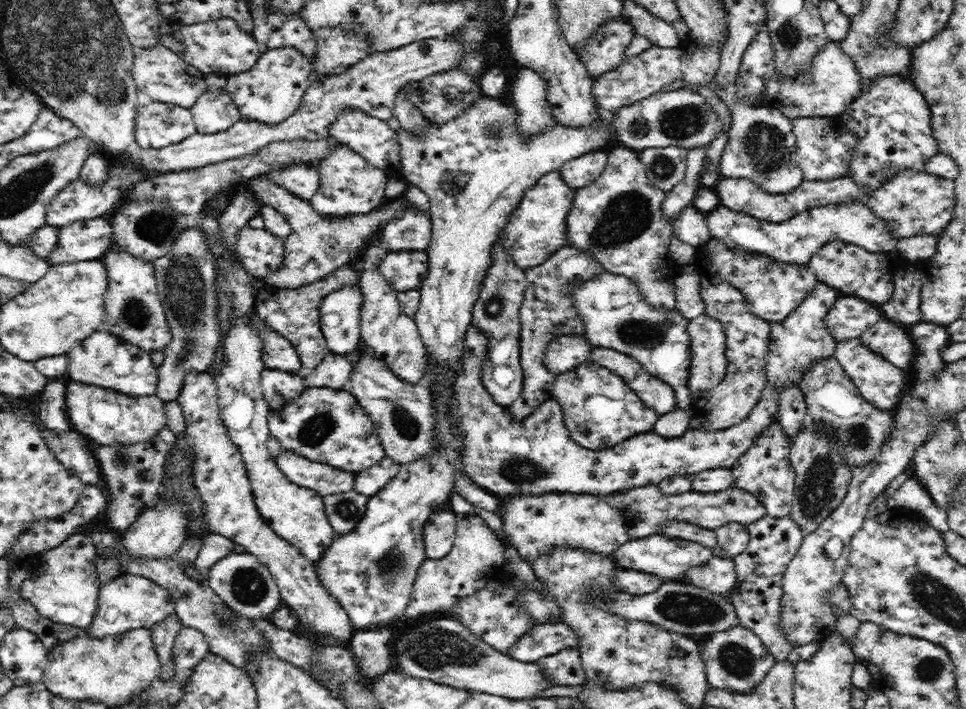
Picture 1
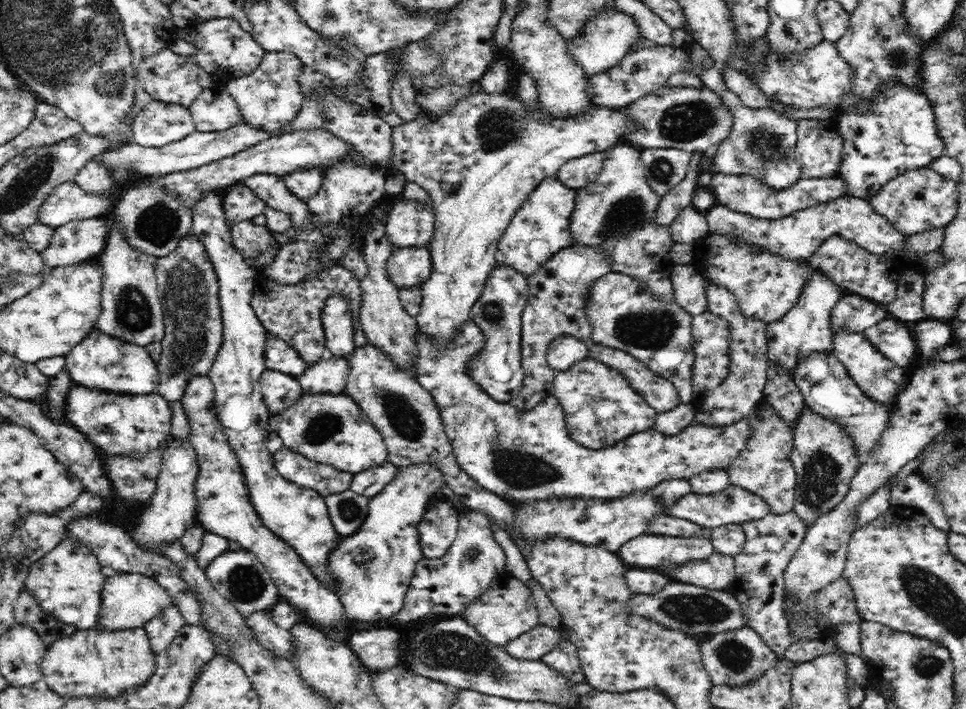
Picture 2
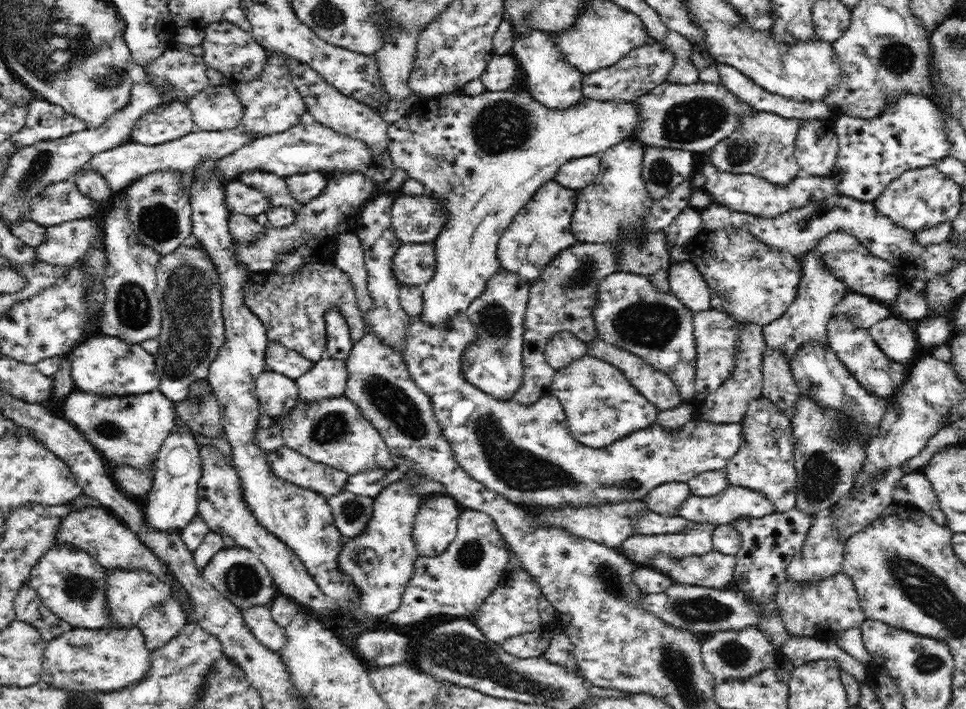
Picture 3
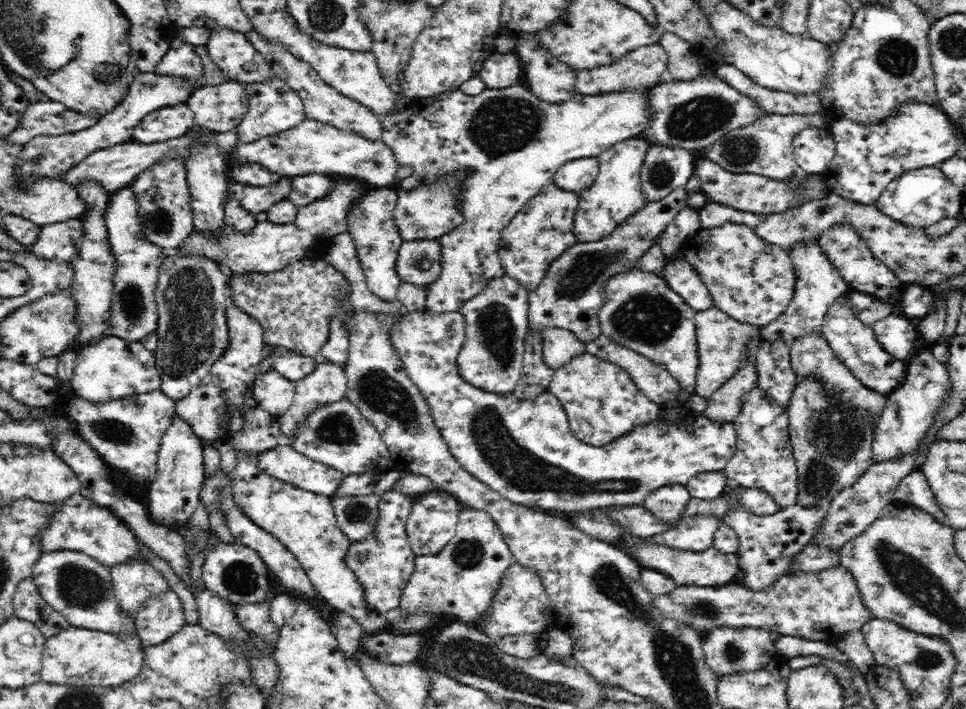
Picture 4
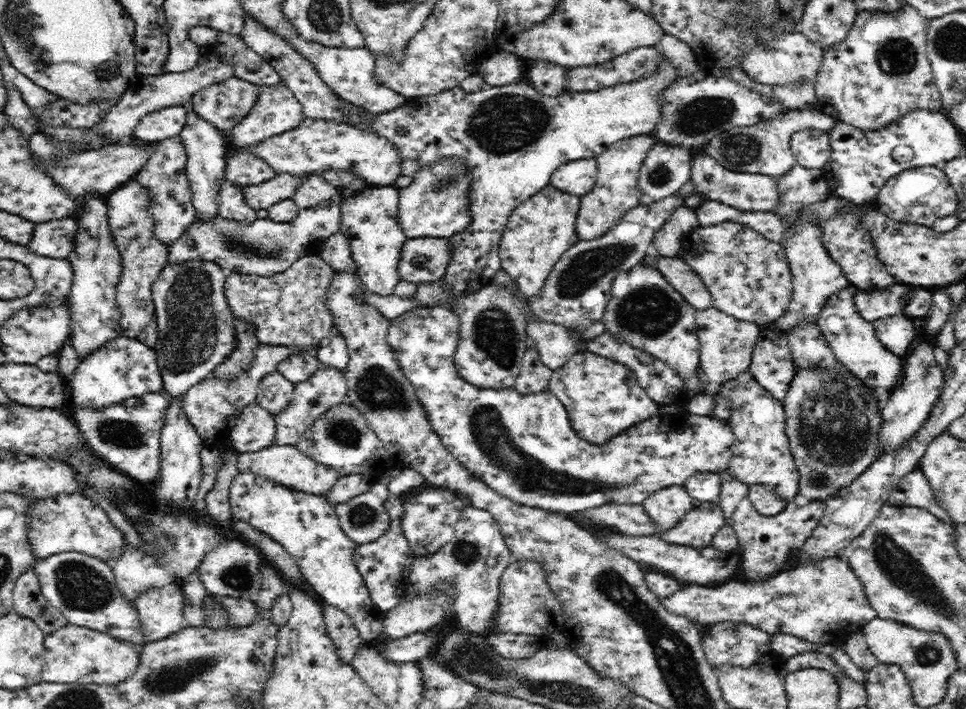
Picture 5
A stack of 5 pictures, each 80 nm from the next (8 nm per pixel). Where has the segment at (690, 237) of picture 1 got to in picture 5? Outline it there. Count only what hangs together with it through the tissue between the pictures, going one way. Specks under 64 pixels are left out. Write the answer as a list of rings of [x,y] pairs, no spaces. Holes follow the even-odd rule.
[[[685,204],[674,208],[670,216],[662,222],[662,226],[654,232],[651,250],[676,257],[682,239],[698,226],[695,209],[688,208]]]

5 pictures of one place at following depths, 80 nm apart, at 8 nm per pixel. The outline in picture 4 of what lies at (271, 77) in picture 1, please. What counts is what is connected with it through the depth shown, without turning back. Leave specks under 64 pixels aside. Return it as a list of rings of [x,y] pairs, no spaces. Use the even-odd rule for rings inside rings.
[[[274,77],[272,80],[254,84],[251,90],[252,98],[249,110],[242,122],[233,129],[238,144],[248,145],[261,138],[272,137],[285,130],[293,129],[305,119],[302,101],[281,78]]]

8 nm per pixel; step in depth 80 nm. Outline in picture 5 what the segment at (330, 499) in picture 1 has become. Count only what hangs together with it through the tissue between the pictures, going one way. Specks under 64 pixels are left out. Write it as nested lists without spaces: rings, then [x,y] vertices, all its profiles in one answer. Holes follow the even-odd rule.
[[[374,481],[370,489],[335,507],[342,530],[358,545],[377,541],[392,526],[389,507],[391,497],[385,482]]]

